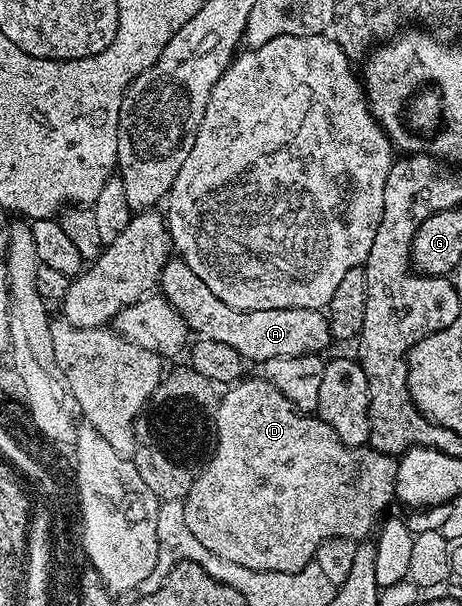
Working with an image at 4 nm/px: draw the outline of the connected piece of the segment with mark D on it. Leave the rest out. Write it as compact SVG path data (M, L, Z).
M243 377L238 382L229 384L221 392L218 408L214 410L212 450L202 470L194 479L192 489L188 489L186 498L182 500L184 516L193 536L200 541L201 545L204 545L205 549L208 549L208 552L214 553L216 557L232 561L233 565L242 565L250 570L294 574L298 570L304 569L309 563L314 562L316 549L325 539L344 537L345 539L360 541L365 538L365 535L360 531L360 509L365 508L368 511L374 511L374 509L380 509L384 505L380 499L366 499L366 470L383 471L386 477L390 477L394 474L395 466L395 460L391 456L382 455L369 445L346 447L344 441L340 441L340 437L336 437L336 429L332 429L332 425L319 419L317 414L299 411L292 405L292 401L288 401L288 397L284 397L284 393L280 393L280 389L276 389L276 385L272 385L268 380L261 377L255 377L255 379Z

